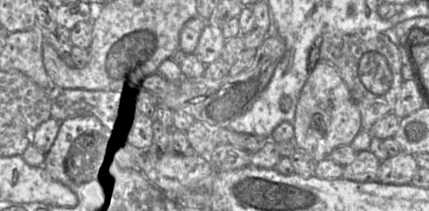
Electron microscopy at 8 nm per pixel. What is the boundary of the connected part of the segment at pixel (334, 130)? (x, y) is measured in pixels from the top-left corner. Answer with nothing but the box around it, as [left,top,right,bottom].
[292,61,362,163]

